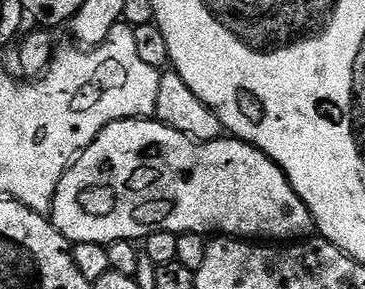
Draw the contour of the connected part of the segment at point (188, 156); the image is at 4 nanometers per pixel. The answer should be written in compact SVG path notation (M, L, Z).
M133 119L131 121L115 121L107 125L94 139L89 149L84 150L71 167L62 175L58 183L58 191L52 200L52 212L50 214L52 225L67 240L81 245L82 243L98 243L99 245L112 246L116 241L131 241L143 239L150 233L158 231L170 231L174 234L198 233L201 235L223 235L237 239L263 239L268 243L292 243L297 239L308 239L313 236L314 222L306 203L294 191L294 187L288 182L288 176L275 165L262 150L248 145L244 141L235 139L221 139L219 141L191 141L186 135L166 127L155 119Z

